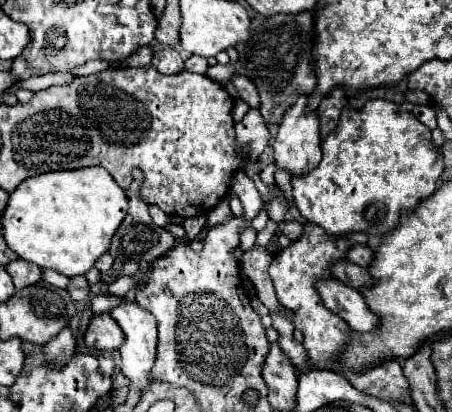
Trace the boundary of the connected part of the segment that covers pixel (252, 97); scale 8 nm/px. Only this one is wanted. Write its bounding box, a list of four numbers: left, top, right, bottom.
[232,75,260,107]

